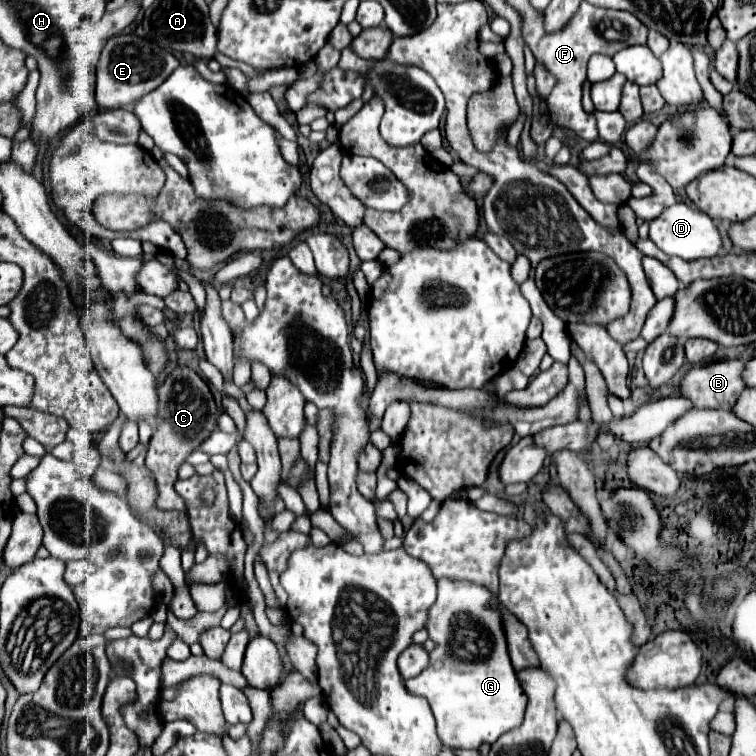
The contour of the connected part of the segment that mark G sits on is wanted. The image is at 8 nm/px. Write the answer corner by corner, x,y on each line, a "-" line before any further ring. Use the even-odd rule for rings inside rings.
448,578
438,580
438,600
430,608
426,630
430,638
438,644
430,652
430,666
420,676
404,680
404,686
410,694
422,696
428,700
434,718
436,718
436,730
438,738
444,748
450,750
478,750
480,744
496,742
504,732
520,726
526,710
526,694
520,688
520,682
516,678
516,670
512,668
508,646
506,646
506,634
502,628
502,618
496,610
488,608
490,592
470,584
470,582
452,582

